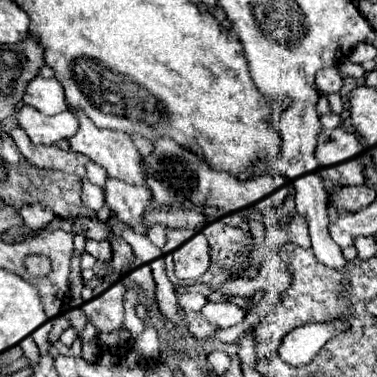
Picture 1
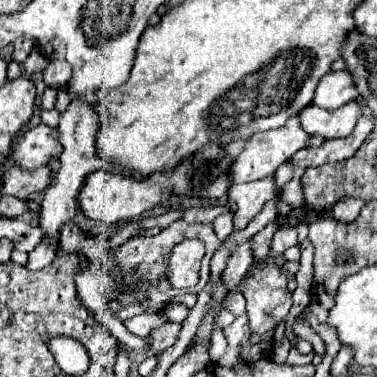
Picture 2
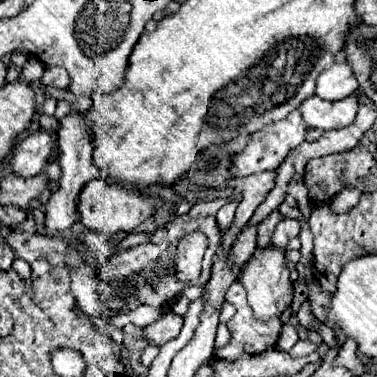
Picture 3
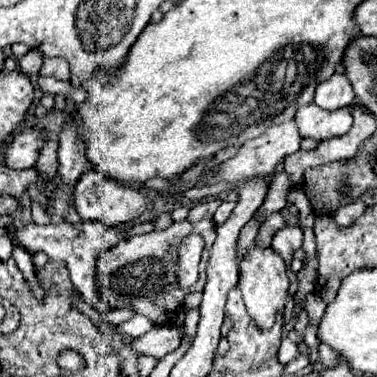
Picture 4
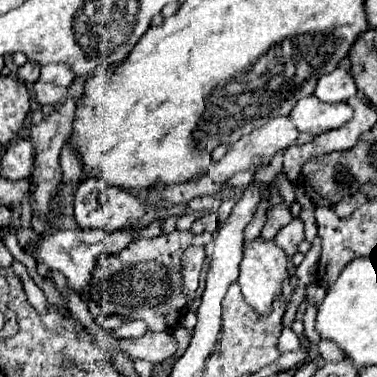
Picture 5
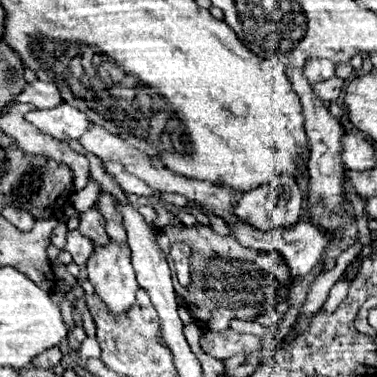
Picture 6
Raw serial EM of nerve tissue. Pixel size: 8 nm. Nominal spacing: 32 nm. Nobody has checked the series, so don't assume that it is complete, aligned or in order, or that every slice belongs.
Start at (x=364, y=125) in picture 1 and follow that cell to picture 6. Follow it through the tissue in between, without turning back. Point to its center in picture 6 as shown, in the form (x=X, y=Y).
(x=376, y=104)

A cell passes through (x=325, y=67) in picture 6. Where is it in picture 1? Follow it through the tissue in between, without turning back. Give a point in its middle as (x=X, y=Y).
(x=327, y=82)

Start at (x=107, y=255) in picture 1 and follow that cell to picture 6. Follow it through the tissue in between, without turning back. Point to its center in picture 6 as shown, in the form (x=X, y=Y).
(x=80, y=249)

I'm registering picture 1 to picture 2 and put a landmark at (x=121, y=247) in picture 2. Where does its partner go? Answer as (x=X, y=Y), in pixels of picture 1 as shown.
(x=251, y=235)

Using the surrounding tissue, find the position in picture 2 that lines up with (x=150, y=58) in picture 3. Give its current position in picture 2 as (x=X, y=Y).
(x=155, y=49)

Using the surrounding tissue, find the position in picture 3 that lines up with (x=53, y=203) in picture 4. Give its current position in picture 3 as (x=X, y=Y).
(x=56, y=214)

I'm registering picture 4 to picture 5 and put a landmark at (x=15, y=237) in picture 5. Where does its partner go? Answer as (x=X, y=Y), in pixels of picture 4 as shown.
(x=15, y=226)

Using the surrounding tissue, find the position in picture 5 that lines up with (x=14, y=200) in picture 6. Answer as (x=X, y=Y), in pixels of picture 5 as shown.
(x=356, y=189)

